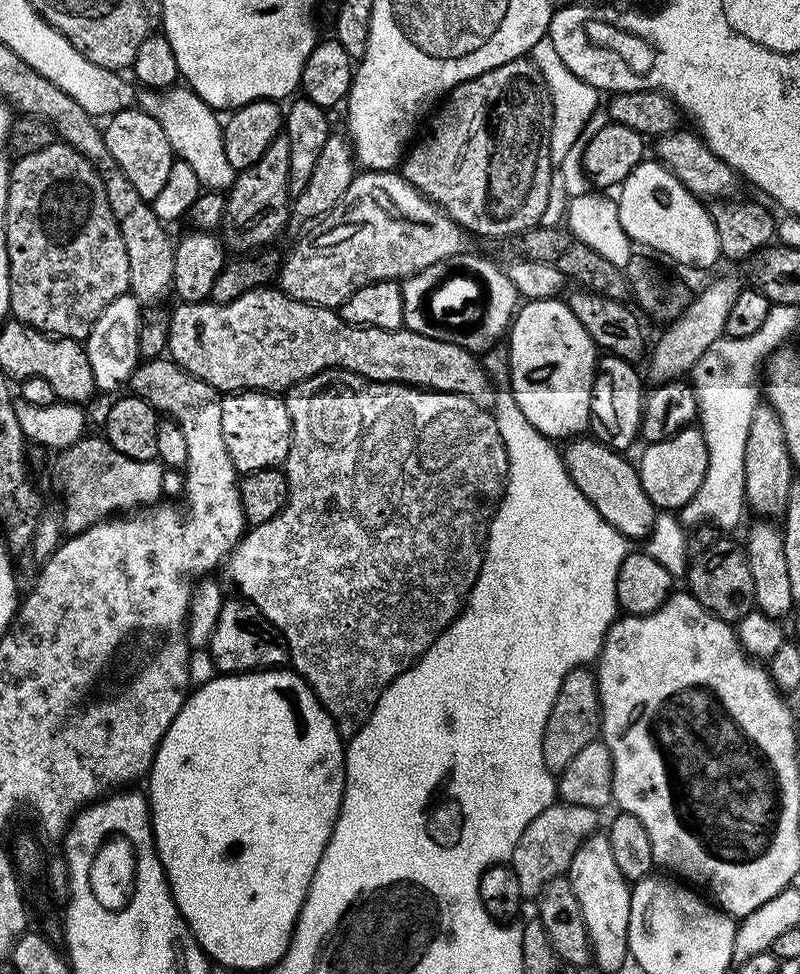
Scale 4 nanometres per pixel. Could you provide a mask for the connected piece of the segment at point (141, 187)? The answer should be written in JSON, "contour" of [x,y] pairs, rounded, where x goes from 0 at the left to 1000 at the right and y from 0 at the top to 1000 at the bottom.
{"contour":[[[166,109],[151,115],[144,115],[129,128],[128,134],[133,154],[138,154],[153,179],[163,183],[168,195],[173,195],[173,199],[178,199],[178,203],[186,207],[198,203],[203,191],[208,191],[208,183],[213,180],[213,170],[218,163],[211,143],[208,142],[203,129],[176,111]]]}

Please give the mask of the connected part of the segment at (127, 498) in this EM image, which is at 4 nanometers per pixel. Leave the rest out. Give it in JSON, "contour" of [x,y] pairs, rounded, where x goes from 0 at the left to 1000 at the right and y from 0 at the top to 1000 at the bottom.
{"contour":[[[108,446],[71,468],[68,489],[80,513],[75,531],[76,545],[81,549],[95,550],[125,534],[194,518],[204,508],[206,480],[199,473],[160,470],[126,447]]]}

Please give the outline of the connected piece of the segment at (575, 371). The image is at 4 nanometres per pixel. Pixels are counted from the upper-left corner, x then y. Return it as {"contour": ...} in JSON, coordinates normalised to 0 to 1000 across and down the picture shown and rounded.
{"contour":[[[704,307],[661,308],[646,315],[633,342],[634,349],[638,401],[648,413],[648,421],[691,453],[726,447],[740,430],[740,388],[748,369],[748,358],[728,331],[718,326]]]}

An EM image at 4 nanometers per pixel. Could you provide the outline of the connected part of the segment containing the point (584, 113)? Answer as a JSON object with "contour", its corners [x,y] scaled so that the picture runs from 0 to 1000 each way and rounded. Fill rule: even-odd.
{"contour":[[[678,40],[670,44],[664,51],[663,61],[669,66],[670,71],[678,76],[678,80],[685,89],[685,95],[690,102],[690,128],[688,129],[688,158],[691,169],[699,170],[704,162],[711,157],[718,146],[729,138],[734,126],[738,125],[739,118],[751,110],[751,95],[740,90],[728,80],[723,80],[703,64],[703,59],[698,56],[698,51],[693,51],[693,43]]]}

